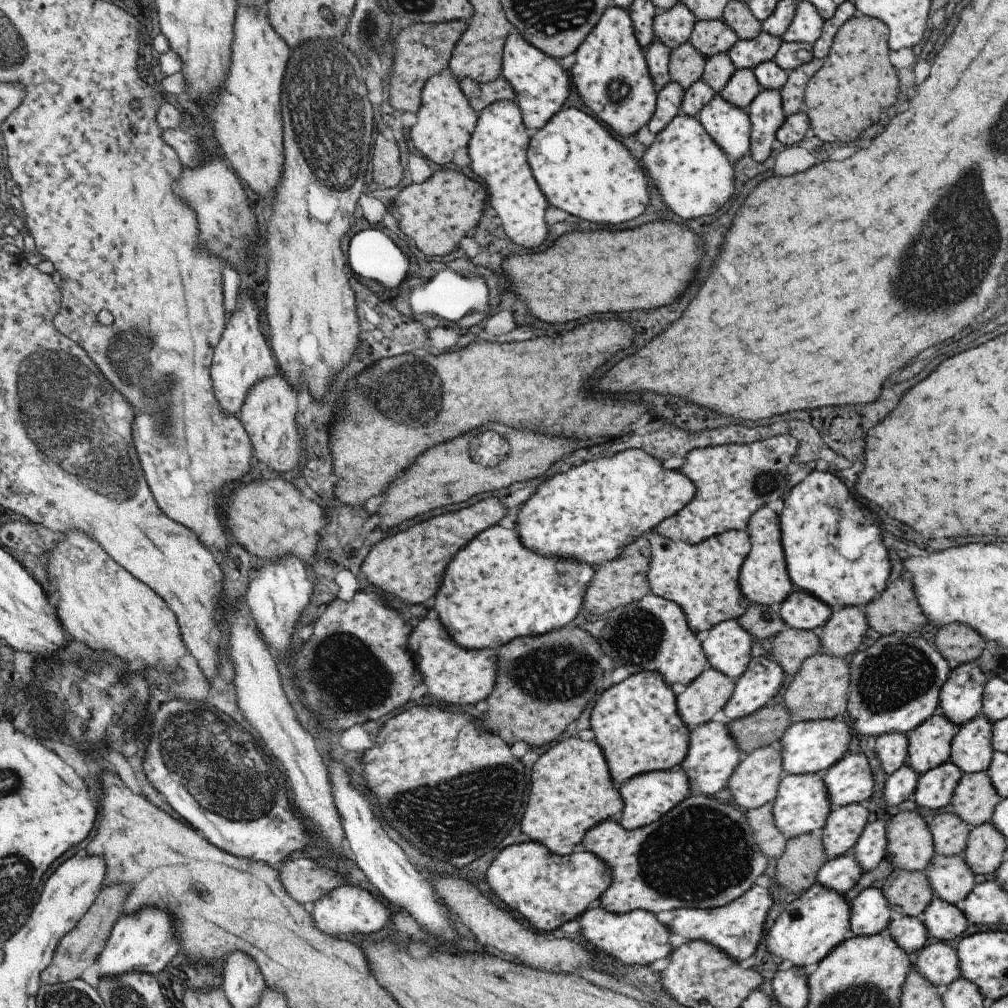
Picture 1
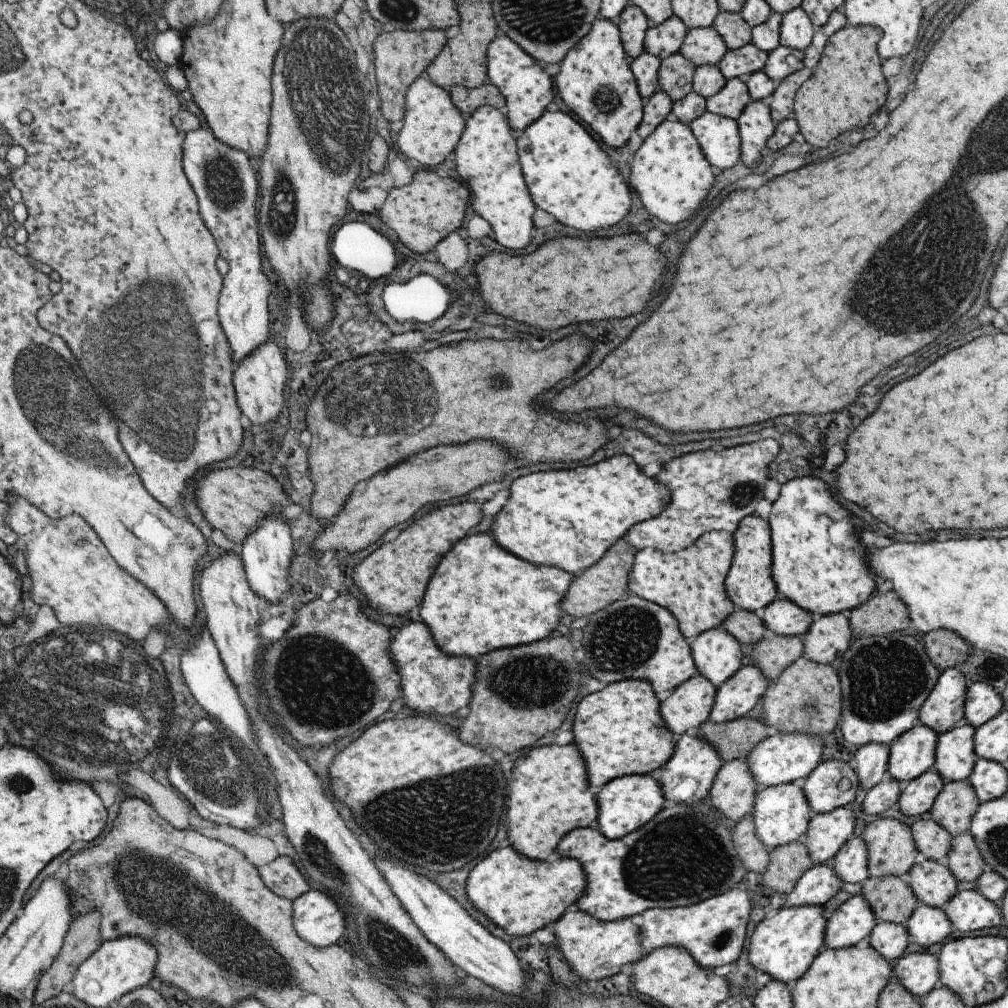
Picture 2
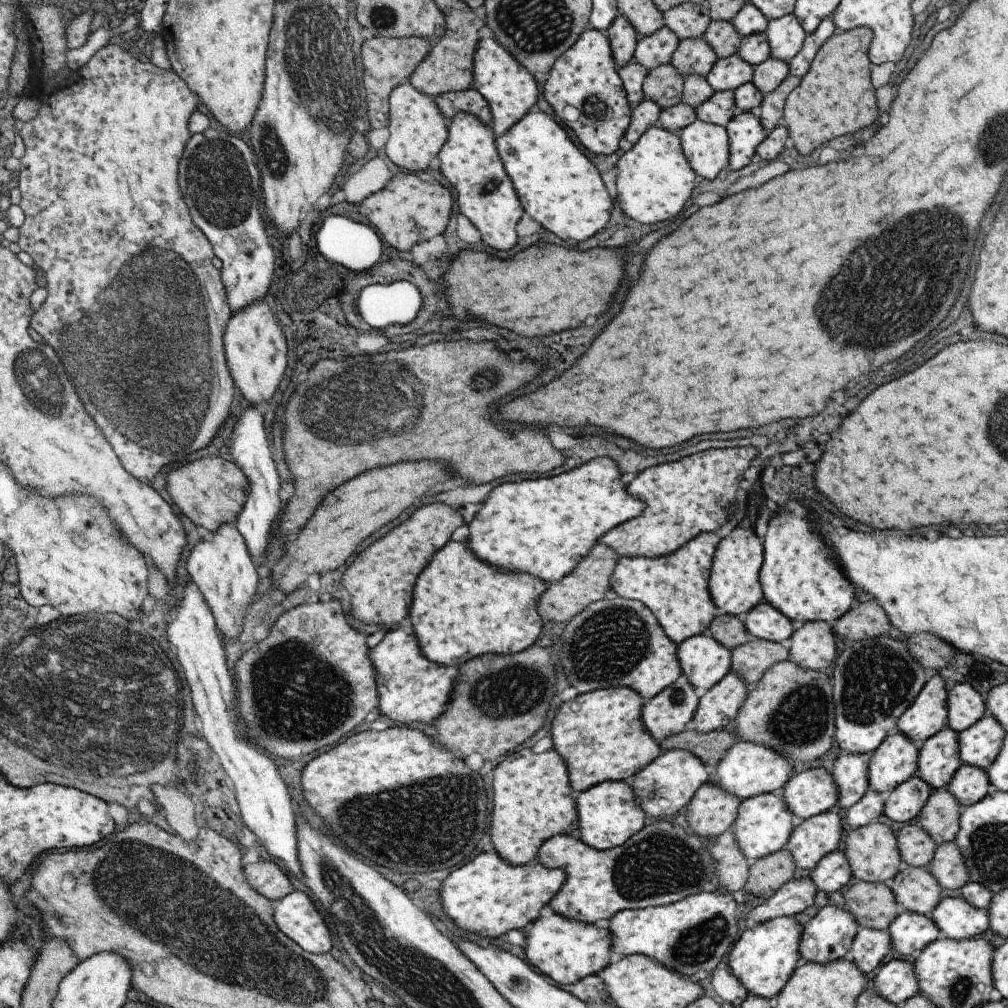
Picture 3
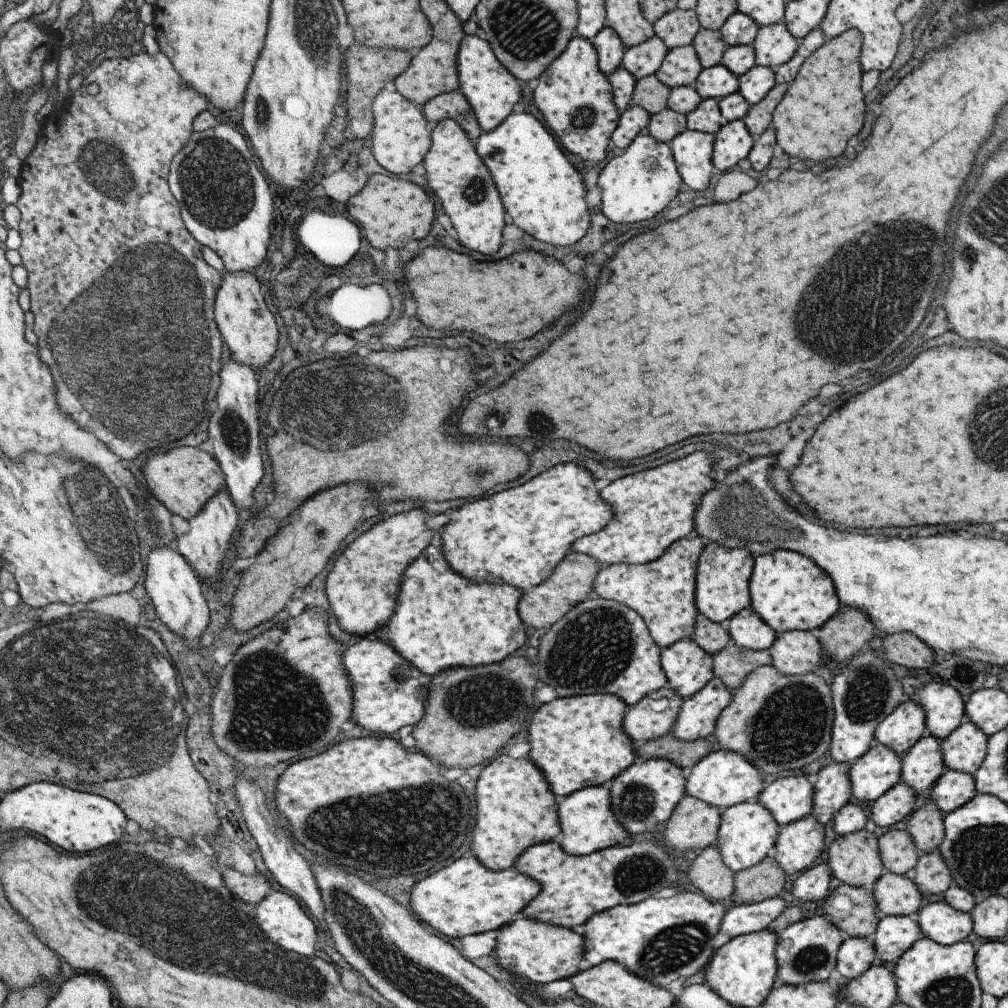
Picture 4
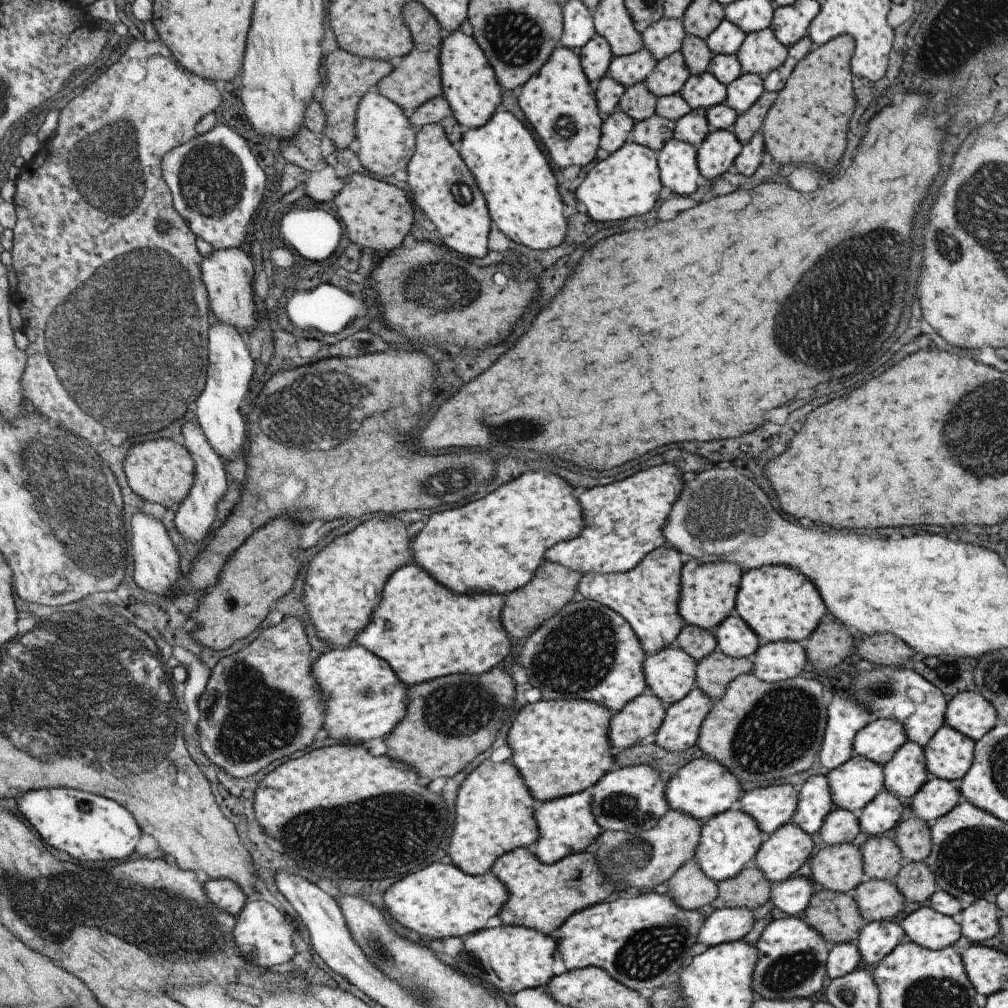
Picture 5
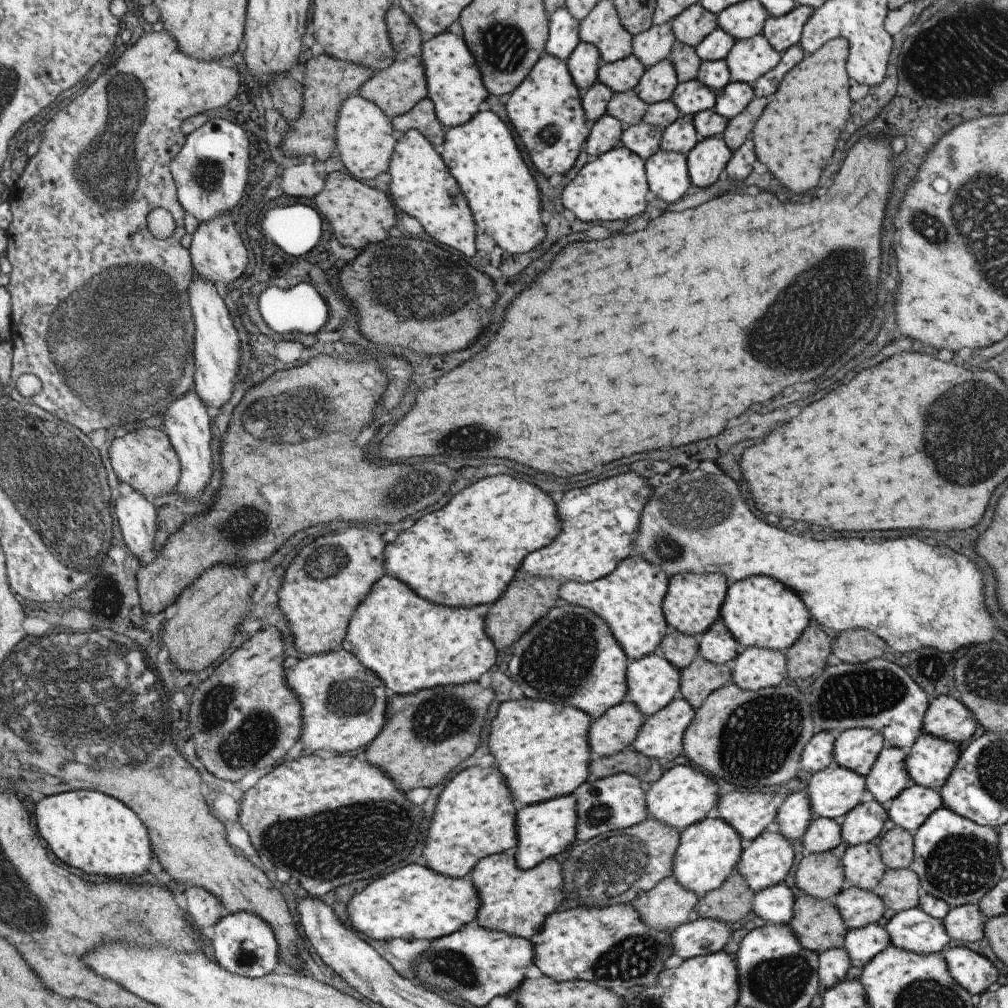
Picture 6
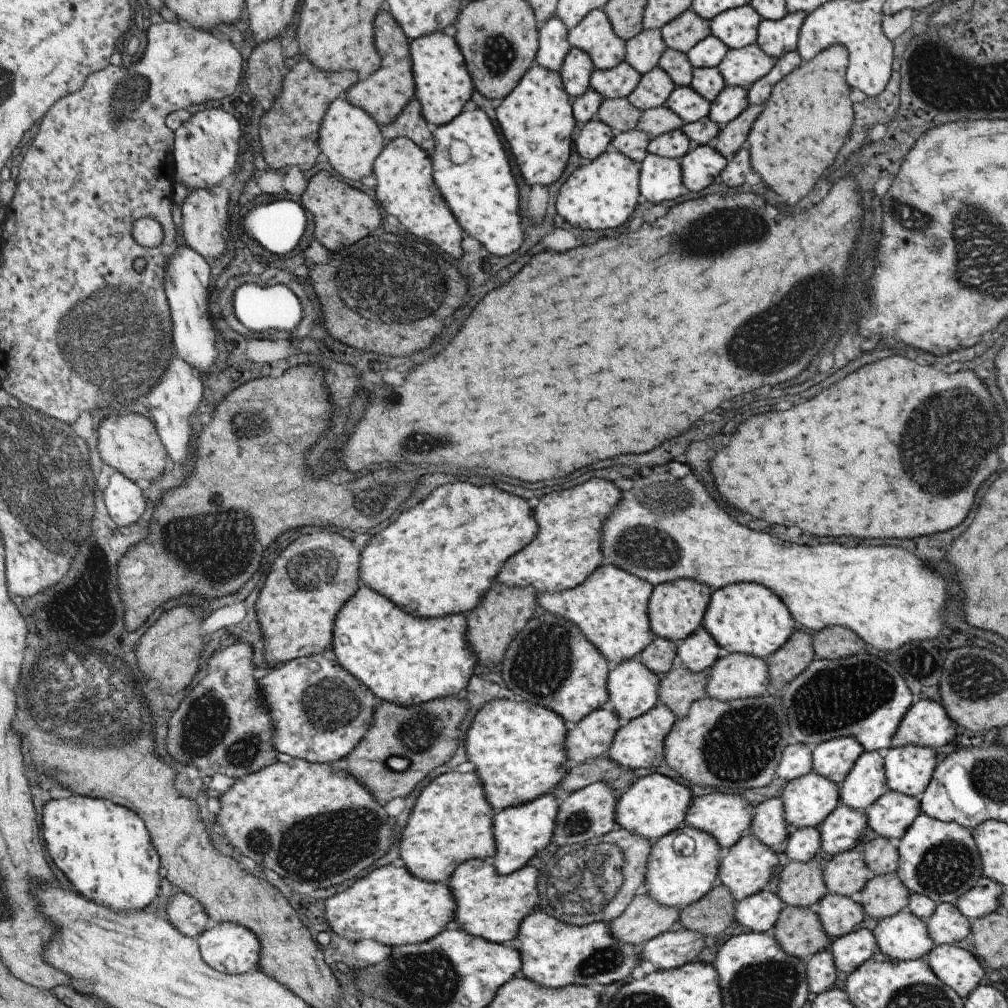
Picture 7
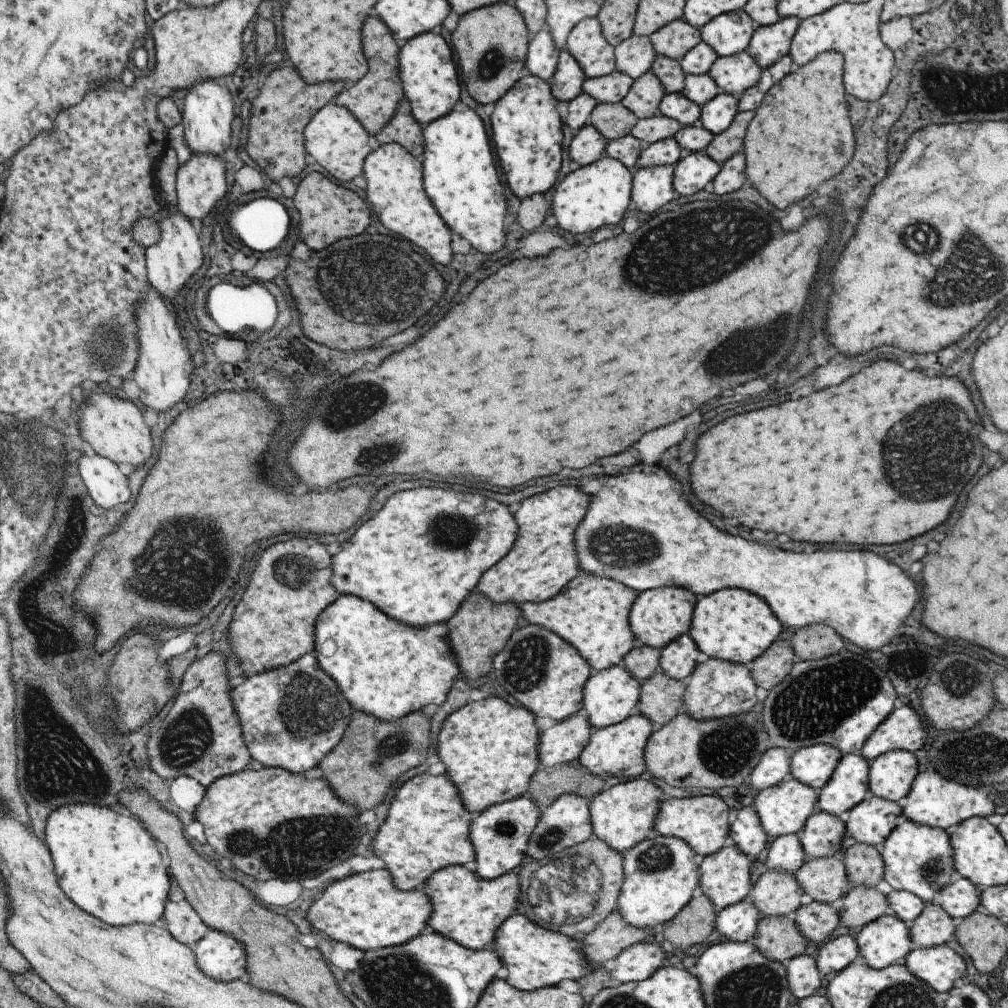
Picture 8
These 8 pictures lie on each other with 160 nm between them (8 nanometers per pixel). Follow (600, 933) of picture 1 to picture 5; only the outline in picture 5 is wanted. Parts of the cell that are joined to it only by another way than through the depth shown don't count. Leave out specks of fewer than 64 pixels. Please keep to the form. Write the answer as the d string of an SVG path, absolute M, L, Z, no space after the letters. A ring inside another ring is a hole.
M501 925L483 928L463 940L463 950L453 968L467 975L474 983L489 986L497 992L514 995L529 987L545 987L554 975L551 965L557 943L552 935L527 927Z

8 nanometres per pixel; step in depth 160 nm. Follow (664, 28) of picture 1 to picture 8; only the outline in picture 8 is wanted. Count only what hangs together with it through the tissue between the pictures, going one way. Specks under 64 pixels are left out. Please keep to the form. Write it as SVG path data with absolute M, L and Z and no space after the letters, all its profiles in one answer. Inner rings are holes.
M611 71L600 77L587 77L582 82L582 92L597 103L616 103L627 94L633 79L619 71Z

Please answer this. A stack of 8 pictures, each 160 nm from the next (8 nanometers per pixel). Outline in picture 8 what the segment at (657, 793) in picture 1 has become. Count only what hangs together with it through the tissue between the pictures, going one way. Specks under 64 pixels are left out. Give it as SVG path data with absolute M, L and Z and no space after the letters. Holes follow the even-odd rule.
M517 797L502 803L488 806L479 814L474 814L469 825L468 839L476 855L470 865L473 872L483 880L494 879L519 866L526 855L526 848L533 827L538 823L540 811L537 805L527 798Z

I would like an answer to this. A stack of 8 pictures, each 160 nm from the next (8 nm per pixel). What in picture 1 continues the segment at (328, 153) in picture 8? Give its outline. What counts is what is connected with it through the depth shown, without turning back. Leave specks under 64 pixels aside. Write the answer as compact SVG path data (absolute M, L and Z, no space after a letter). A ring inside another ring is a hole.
M445 69L431 75L421 89L421 104L415 112L417 121L410 128L409 136L413 146L429 163L443 166L451 162L455 150L466 146L475 128L478 115L472 109L458 82L454 74Z

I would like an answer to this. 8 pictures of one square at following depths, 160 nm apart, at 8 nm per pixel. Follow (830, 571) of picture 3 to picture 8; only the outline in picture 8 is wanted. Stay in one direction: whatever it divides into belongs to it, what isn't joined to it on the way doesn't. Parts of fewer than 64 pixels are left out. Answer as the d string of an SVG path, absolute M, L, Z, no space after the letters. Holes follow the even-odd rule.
M724 588L697 598L687 634L703 658L716 658L748 666L769 648L783 628L783 624L760 596L740 588Z

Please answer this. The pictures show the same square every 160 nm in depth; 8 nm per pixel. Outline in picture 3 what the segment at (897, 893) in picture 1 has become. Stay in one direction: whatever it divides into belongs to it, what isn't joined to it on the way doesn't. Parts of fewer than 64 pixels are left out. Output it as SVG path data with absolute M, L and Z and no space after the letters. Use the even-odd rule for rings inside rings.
M853 880L837 898L859 927L885 930L899 912L888 883Z

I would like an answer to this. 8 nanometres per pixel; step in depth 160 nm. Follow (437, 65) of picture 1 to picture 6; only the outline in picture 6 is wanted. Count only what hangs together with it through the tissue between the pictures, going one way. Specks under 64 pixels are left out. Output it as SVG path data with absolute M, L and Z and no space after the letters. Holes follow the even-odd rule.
M327 54L311 57L307 55L302 64L303 81L301 83L301 114L295 120L289 121L289 130L283 136L279 148L283 156L293 156L293 158L303 158L314 156L315 160L323 162L327 160L335 149L335 118L339 112L339 106L345 98L354 95L356 91L372 75L372 70L351 62L335 60Z

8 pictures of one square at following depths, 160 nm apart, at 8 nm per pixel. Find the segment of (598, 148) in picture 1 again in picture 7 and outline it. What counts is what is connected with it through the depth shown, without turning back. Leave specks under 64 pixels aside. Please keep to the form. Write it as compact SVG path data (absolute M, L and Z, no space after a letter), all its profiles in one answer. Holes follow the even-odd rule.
M478 108L471 112L461 111L451 122L432 128L432 137L434 147L429 153L432 179L460 227L478 240L489 254L504 257L515 252L524 239L517 213L519 192L501 138L485 112ZM453 140L469 148L469 156L465 156L463 162L454 164L449 160L449 144Z

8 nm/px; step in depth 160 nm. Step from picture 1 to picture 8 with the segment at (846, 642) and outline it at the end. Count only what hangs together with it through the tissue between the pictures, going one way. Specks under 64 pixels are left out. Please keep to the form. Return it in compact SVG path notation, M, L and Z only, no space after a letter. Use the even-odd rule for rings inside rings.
M703 658L696 664L686 681L681 711L695 720L707 720L736 715L758 706L754 678L748 666L716 658Z

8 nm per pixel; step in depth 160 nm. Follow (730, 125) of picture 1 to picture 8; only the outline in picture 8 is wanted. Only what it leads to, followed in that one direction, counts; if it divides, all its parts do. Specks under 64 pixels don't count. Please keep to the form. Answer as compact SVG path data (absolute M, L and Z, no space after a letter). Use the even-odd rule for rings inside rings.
M674 165L639 167L632 172L631 207L645 214L655 212L679 197L672 185Z

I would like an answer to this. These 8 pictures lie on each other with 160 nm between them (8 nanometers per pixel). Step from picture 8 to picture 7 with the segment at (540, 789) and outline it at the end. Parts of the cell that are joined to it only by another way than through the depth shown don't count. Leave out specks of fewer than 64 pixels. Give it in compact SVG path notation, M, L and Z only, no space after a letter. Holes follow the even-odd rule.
M605 754L578 765L570 765L567 772L556 788L570 793L591 783L604 782L620 797L634 783L633 771L620 767Z

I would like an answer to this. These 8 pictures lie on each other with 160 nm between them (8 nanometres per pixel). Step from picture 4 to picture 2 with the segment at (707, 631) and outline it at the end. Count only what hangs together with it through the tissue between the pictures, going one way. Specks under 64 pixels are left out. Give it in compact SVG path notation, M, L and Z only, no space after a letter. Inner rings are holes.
M739 608L724 620L722 626L735 640L745 644L756 644L765 636L769 636L761 617Z

